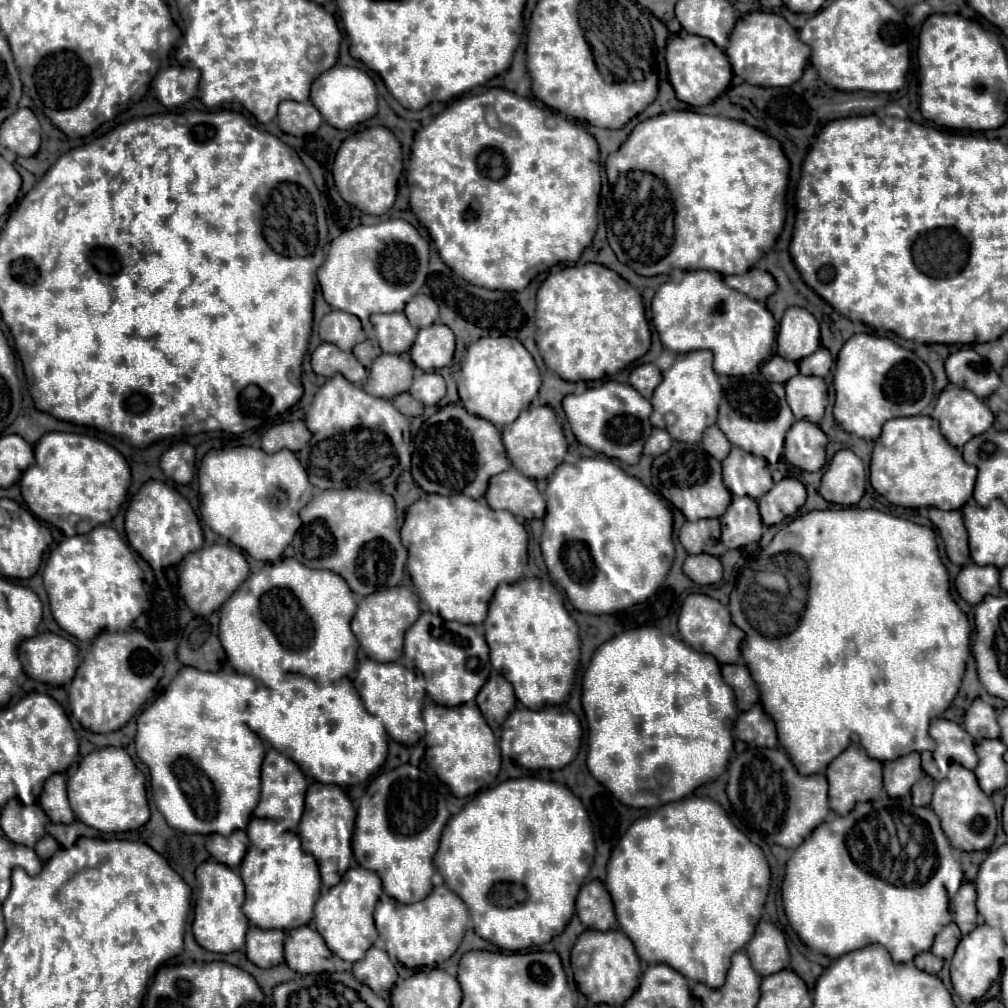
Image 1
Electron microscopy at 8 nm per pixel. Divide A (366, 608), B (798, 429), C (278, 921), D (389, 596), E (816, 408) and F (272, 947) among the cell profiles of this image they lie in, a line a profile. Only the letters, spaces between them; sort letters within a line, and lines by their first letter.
A D
B
C
E
F

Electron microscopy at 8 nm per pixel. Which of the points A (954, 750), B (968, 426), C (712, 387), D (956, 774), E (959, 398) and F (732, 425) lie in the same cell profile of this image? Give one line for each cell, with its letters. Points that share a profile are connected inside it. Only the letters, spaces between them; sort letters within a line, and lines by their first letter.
A
B E
C
D
F

